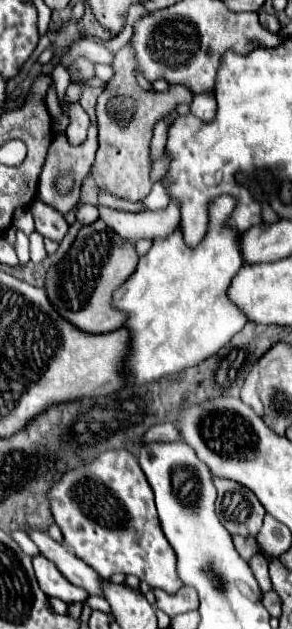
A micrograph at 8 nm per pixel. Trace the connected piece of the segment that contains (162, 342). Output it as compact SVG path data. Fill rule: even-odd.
M219 196L209 202L209 228L197 246L187 246L177 226L167 238L157 238L151 250L141 256L133 276L115 292L113 306L127 312L125 326L131 330L131 358L127 362L129 384L153 382L163 374L175 374L183 368L195 366L215 354L247 324L247 316L229 300L227 288L239 268L245 264L241 252L241 232L229 224L229 218L237 206L233 196Z

